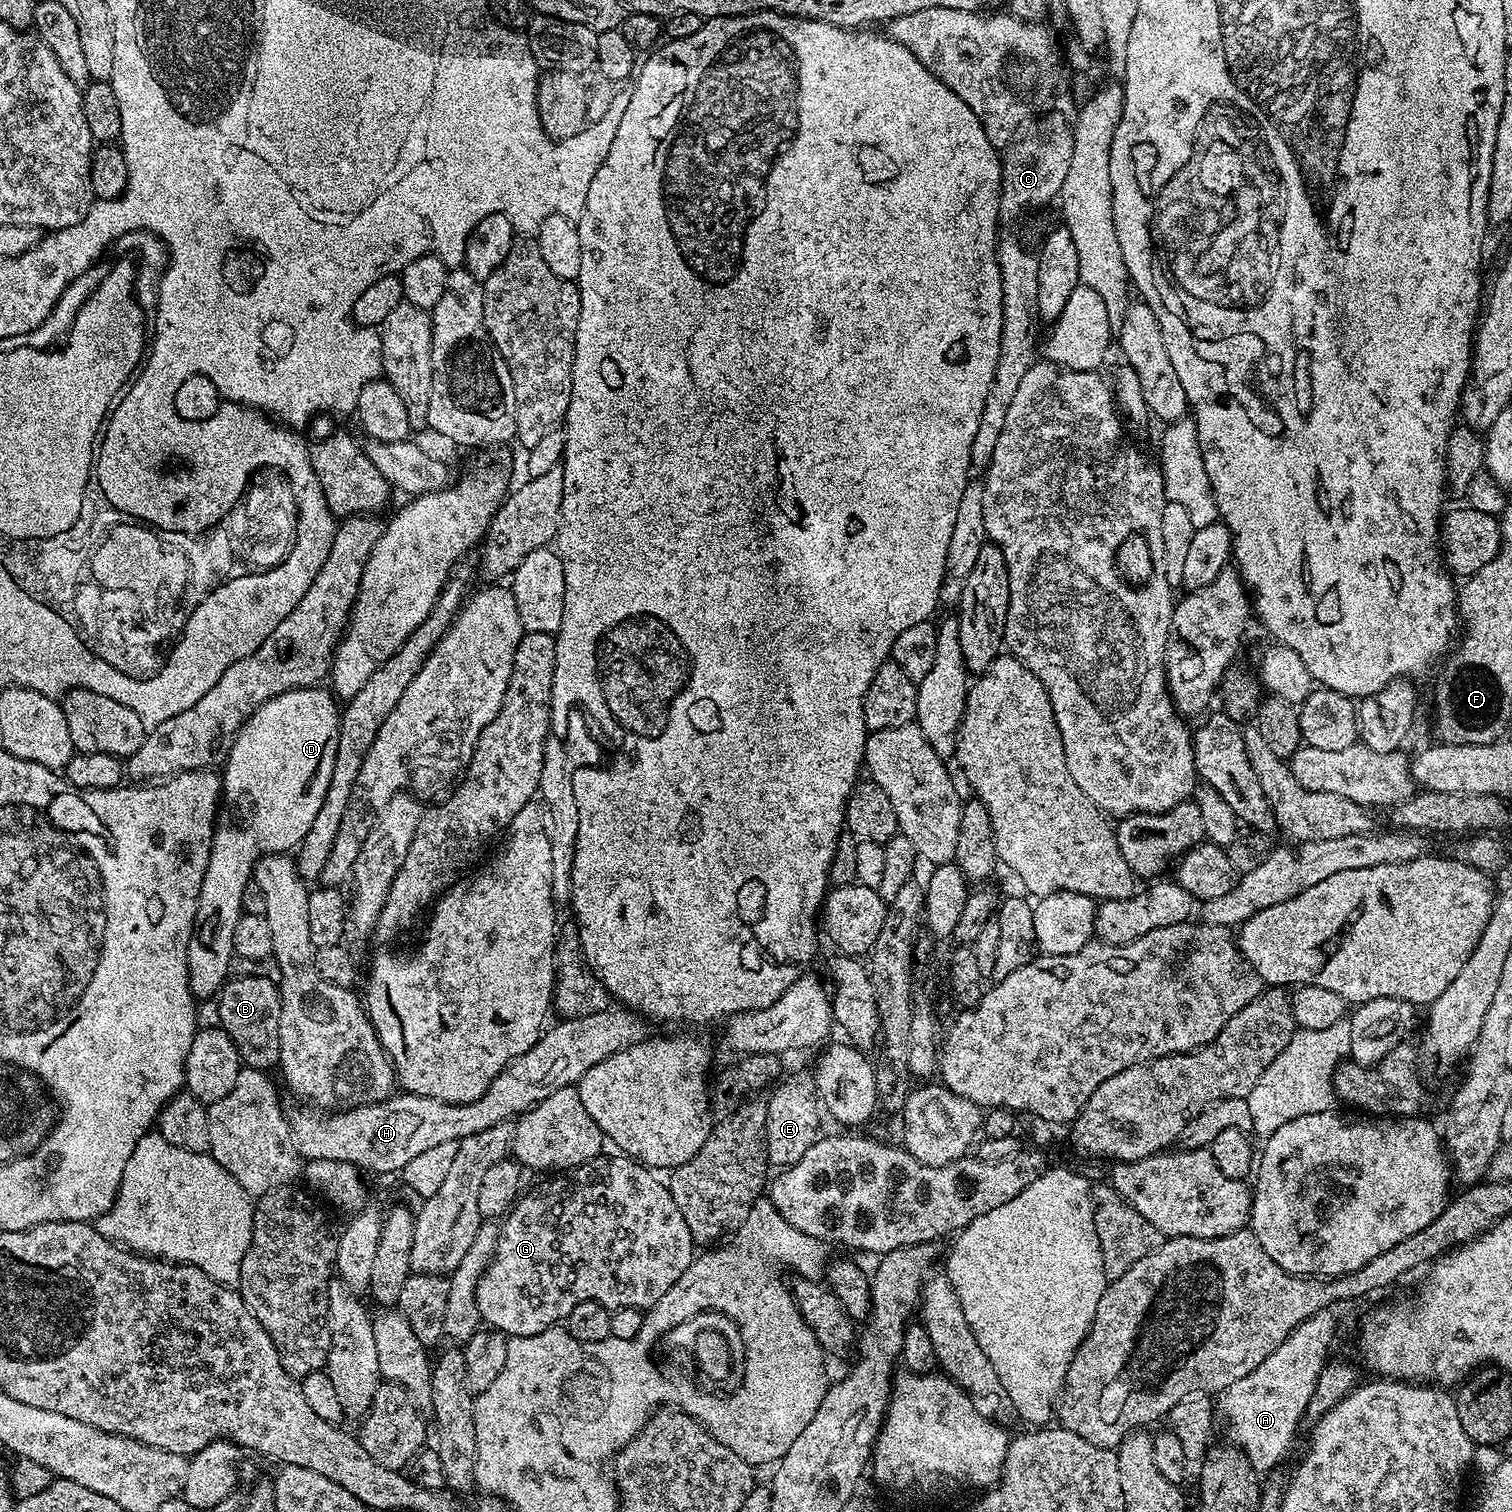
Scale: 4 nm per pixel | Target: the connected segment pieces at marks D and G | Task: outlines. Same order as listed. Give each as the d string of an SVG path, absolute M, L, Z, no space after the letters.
M327 687L292 688L260 705L244 721L232 741L232 749L222 764L222 795L188 947L188 985L193 997L215 997L229 979L228 963L234 955L234 925L242 915L242 890L253 875L257 860L269 854L291 853L302 838L306 838L306 830L310 830L322 807L322 798L326 798L330 774L334 770L334 750L338 750L341 709L338 704L336 708L335 703L337 701Z
M601 1154L595 1160L583 1164L581 1168L571 1169L567 1174L556 1174L551 1178L541 1179L544 1181L533 1192L525 1191L503 1217L502 1223L499 1225L500 1233L496 1248L493 1250L479 1282L476 1283L476 1301L481 1321L489 1329L503 1332L505 1336L511 1338L542 1334L548 1328L567 1321L570 1310L574 1310L574 1306L578 1306L578 1302L587 1300L605 1304L609 1310L617 1308L647 1310L654 1307L662 1298L662 1294L666 1294L666 1290L670 1290L670 1286L674 1286L674 1282L678 1282L678 1278L682 1278L682 1274L694 1259L690 1226L686 1226L686 1218L682 1218L682 1210L678 1210L678 1202L674 1202L667 1183L656 1176L659 1175L655 1171L649 1170L645 1165L623 1154L616 1154L613 1160L608 1157L608 1154Z

